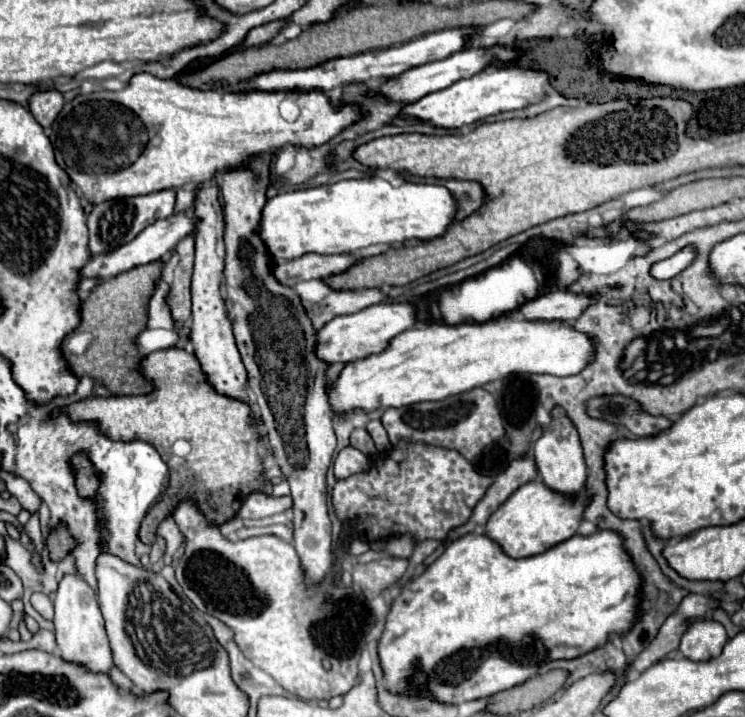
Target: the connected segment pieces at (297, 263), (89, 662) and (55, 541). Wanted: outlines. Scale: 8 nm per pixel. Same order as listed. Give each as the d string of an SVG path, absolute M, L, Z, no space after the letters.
M360 178L360 180L340 180L328 186L316 186L316 188L304 188L304 190L292 190L292 192L280 192L274 198L270 198L262 210L262 218L258 224L258 238L268 248L270 260L274 266L274 278L282 286L294 286L304 280L312 278L328 278L332 274L340 274L348 270L356 260L356 256L346 256L344 252L354 252L372 244L402 244L406 240L432 240L436 236L442 236L452 222L456 212L456 200L444 186L434 184L414 184L404 182L402 186L392 186L390 182L382 178Z
M80 574L64 576L64 580L58 584L54 598L54 612L56 612L54 626L56 626L56 642L60 658L66 662L82 664L88 672L108 674L114 662L104 630L104 618L96 602L96 592L84 582Z
M52 526L48 540L46 540L46 546L48 546L50 560L58 562L58 560L66 558L76 548L76 540L70 540L70 532L66 532L66 528Z

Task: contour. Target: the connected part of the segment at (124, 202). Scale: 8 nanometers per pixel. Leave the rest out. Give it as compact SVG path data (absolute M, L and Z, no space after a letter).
M160 190L154 194L146 196L134 196L134 198L118 198L118 200L108 200L102 204L96 204L88 216L88 230L90 230L90 250L92 254L104 254L110 252L130 240L134 240L146 226L166 220L168 216L174 214L174 204L176 196L174 190Z

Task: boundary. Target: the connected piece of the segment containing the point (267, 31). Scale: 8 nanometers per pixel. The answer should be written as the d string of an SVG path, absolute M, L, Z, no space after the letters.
M277 20L253 28L245 37L243 45L246 47L259 46L275 37L276 33L278 33L278 31L283 28L284 25L284 21Z

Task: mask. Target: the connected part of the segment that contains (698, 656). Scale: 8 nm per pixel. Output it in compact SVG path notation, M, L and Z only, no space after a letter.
M694 620L694 624L690 624L690 628L686 628L686 632L682 634L678 650L694 662L710 660L710 658L720 656L726 640L728 636L720 622Z

